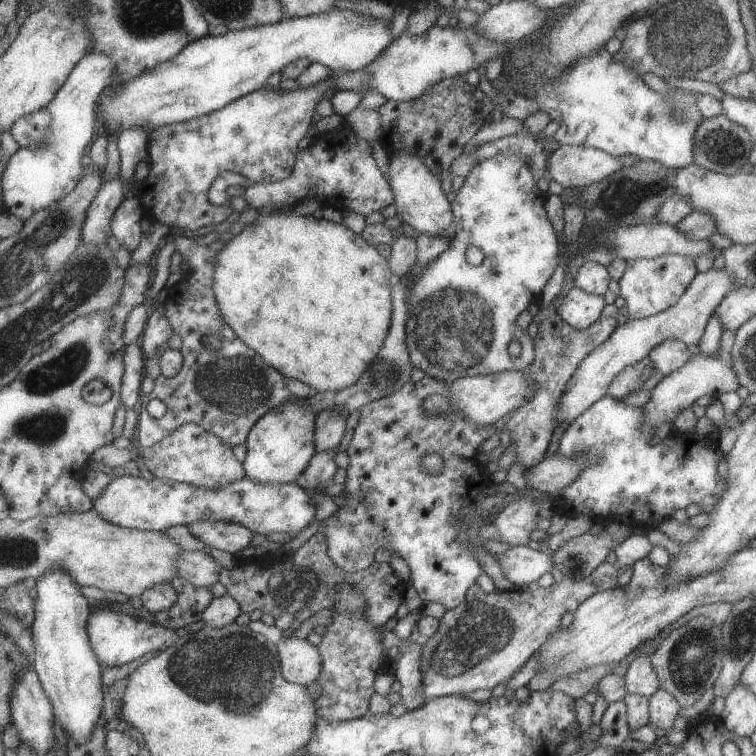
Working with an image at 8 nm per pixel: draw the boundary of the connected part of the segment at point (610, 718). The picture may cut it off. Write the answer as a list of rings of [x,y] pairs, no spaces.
[[[622,701],[610,702],[600,722],[602,734],[601,746],[614,746],[621,750],[624,742],[629,739],[629,724],[626,703]]]

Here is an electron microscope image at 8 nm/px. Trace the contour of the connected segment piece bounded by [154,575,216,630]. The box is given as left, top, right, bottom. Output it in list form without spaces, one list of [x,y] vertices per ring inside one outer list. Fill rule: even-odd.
[[[180,575],[174,579],[173,585],[180,592],[180,600],[174,608],[155,614],[156,621],[166,628],[178,630],[204,620],[206,610],[216,598],[212,590],[208,587],[198,588]]]

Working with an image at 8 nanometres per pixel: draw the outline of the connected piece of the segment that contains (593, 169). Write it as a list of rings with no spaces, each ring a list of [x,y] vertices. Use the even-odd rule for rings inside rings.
[[[560,145],[550,154],[547,166],[552,180],[564,189],[581,189],[614,174],[622,168],[622,162],[600,149]]]

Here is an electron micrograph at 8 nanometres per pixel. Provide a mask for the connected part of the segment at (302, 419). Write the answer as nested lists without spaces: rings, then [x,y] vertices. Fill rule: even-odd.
[[[286,402],[266,414],[251,430],[247,442],[248,455],[244,463],[248,477],[266,484],[296,483],[318,454],[318,417],[318,412],[310,404],[296,402]]]

